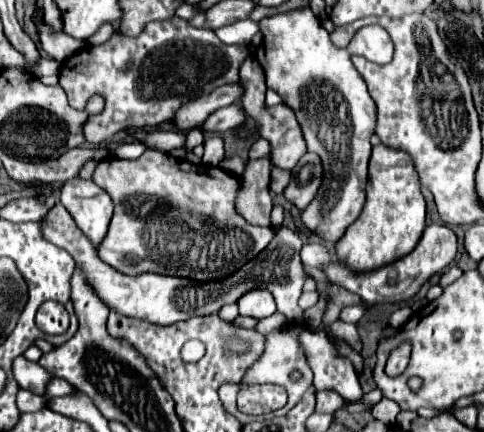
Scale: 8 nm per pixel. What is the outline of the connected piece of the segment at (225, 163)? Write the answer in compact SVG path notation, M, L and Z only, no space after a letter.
M234 156L234 158L224 158L220 166L224 168L224 172L230 172L230 174L234 174L234 176L242 176L246 162L244 162L240 156Z

